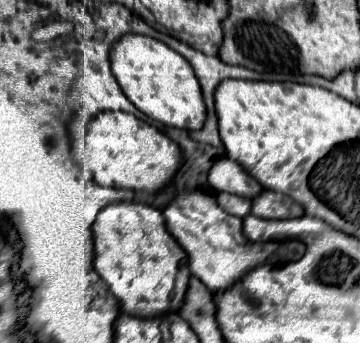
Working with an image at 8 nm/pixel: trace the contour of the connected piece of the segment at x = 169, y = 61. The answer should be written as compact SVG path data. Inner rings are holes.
M124 34L110 48L110 68L126 98L152 120L184 130L204 124L206 108L192 66L164 42L144 34Z

